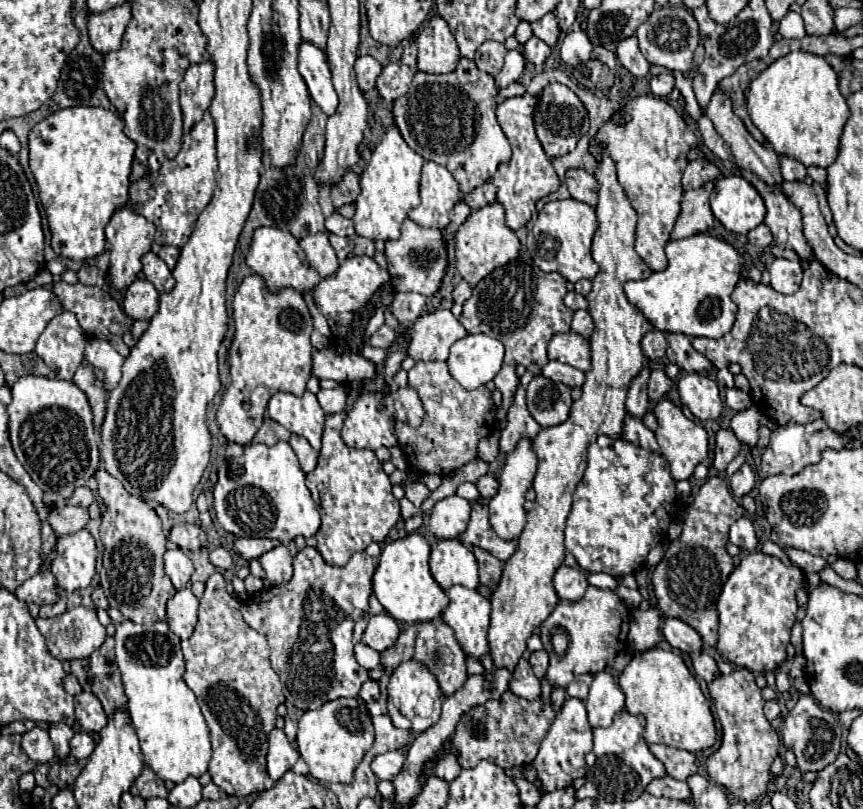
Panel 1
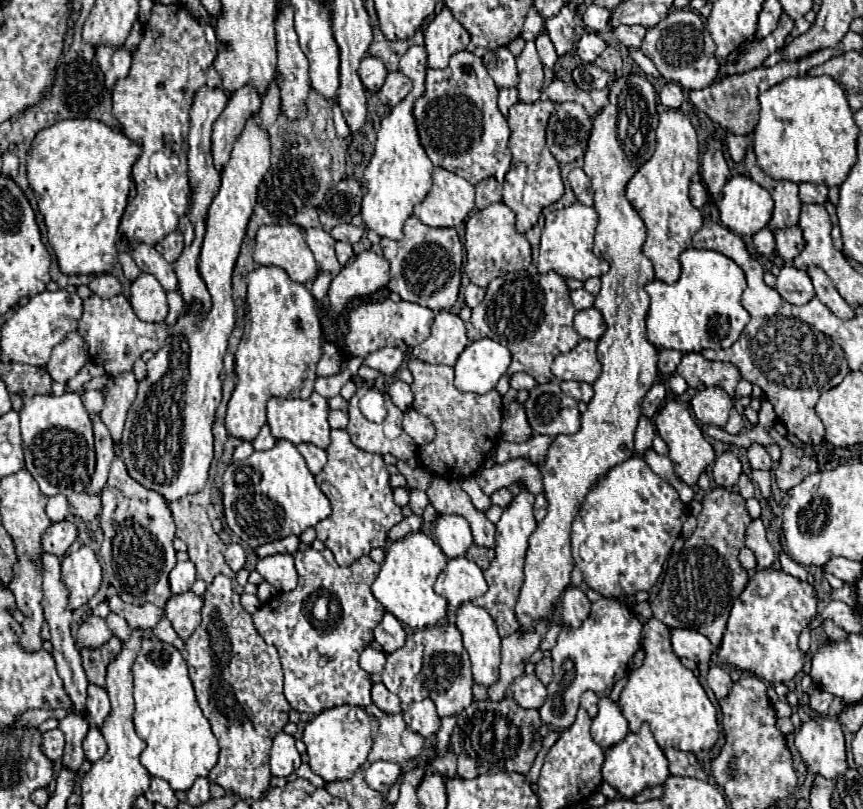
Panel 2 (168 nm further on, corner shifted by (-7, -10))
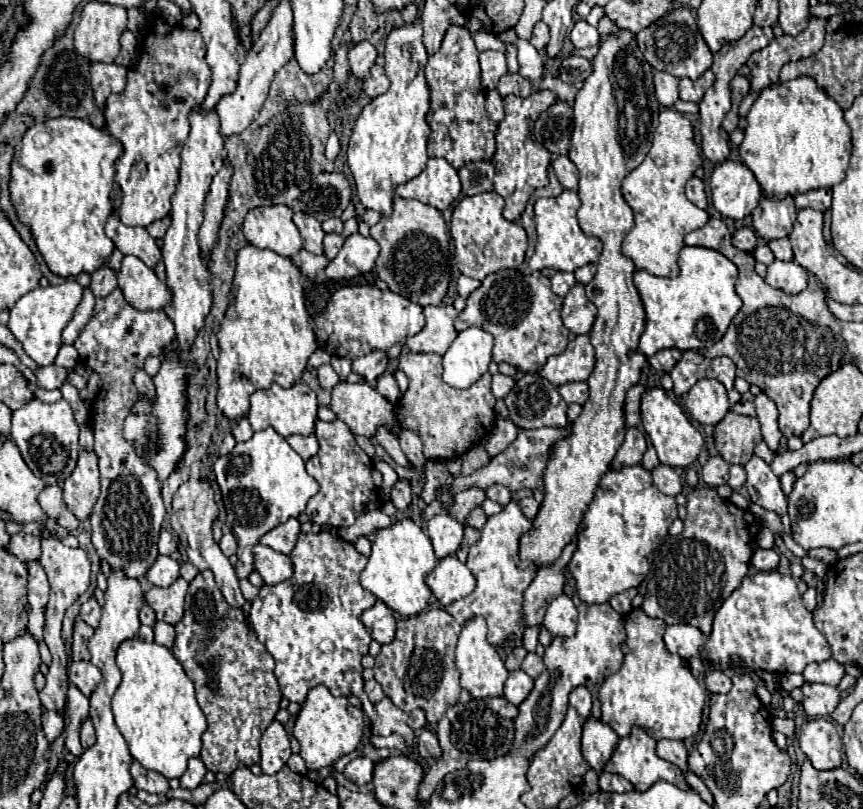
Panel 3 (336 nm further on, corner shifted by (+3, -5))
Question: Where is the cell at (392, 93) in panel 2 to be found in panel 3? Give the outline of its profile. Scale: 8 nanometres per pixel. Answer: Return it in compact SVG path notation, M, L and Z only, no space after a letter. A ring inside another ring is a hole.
M374 64L370 68L370 78L364 80L364 92L366 92L366 96L376 98L376 96L384 94L388 90L388 86L390 86L390 82L388 82L388 78L384 74L384 68L380 64Z

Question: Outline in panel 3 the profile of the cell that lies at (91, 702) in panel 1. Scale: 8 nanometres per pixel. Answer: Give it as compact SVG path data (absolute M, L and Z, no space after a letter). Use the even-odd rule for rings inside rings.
M80 660L80 662L70 662L68 678L84 696L90 696L94 692L96 684L102 680L102 674L92 662Z

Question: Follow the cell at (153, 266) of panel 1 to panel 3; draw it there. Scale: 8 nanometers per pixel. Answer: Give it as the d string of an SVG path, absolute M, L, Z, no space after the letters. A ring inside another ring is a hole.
M112 212L110 218L108 218L106 236L114 242L114 246L122 254L138 256L150 268L154 268L158 264L158 260L162 258L162 252L156 246L156 240L146 232L146 228L142 228L142 226L126 226L118 218L118 212Z

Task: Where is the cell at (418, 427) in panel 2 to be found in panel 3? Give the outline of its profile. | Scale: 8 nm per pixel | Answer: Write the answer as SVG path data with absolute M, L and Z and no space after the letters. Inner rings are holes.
M402 430L402 434L400 434L400 446L402 446L406 458L410 460L410 464L414 468L422 468L426 464L426 456L422 452L422 440L420 440L420 436L416 432Z

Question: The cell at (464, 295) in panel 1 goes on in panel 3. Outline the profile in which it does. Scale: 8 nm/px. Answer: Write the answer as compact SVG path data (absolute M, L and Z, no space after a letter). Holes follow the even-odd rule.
M460 276L460 278L458 278L458 294L460 294L462 298L468 298L478 286L480 286L480 282L474 280L474 278L468 278L468 276Z

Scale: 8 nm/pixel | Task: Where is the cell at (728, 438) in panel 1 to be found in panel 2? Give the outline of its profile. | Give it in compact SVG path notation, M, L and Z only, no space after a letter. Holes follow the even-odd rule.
M730 449L724 451L724 453L716 459L714 469L712 469L712 475L714 475L714 481L716 481L720 487L732 489L732 487L738 483L738 477L742 475L742 463L740 463L738 455L732 453Z

